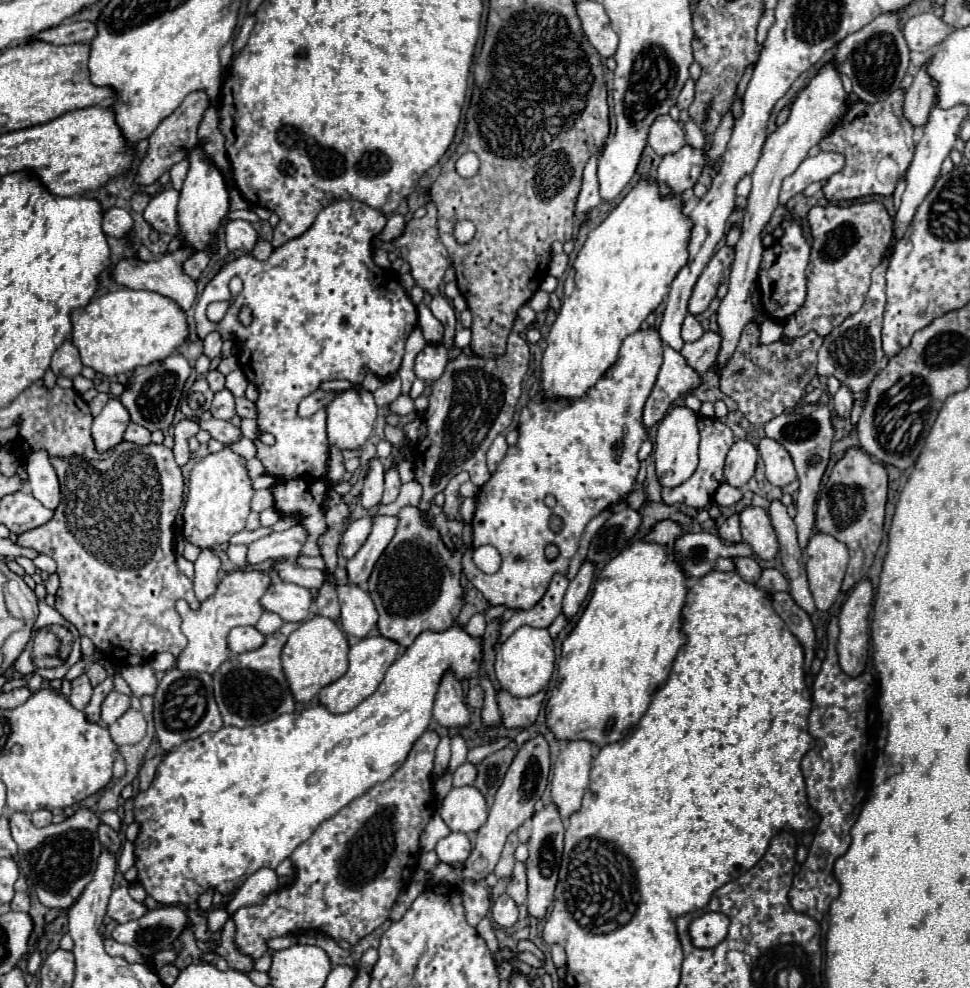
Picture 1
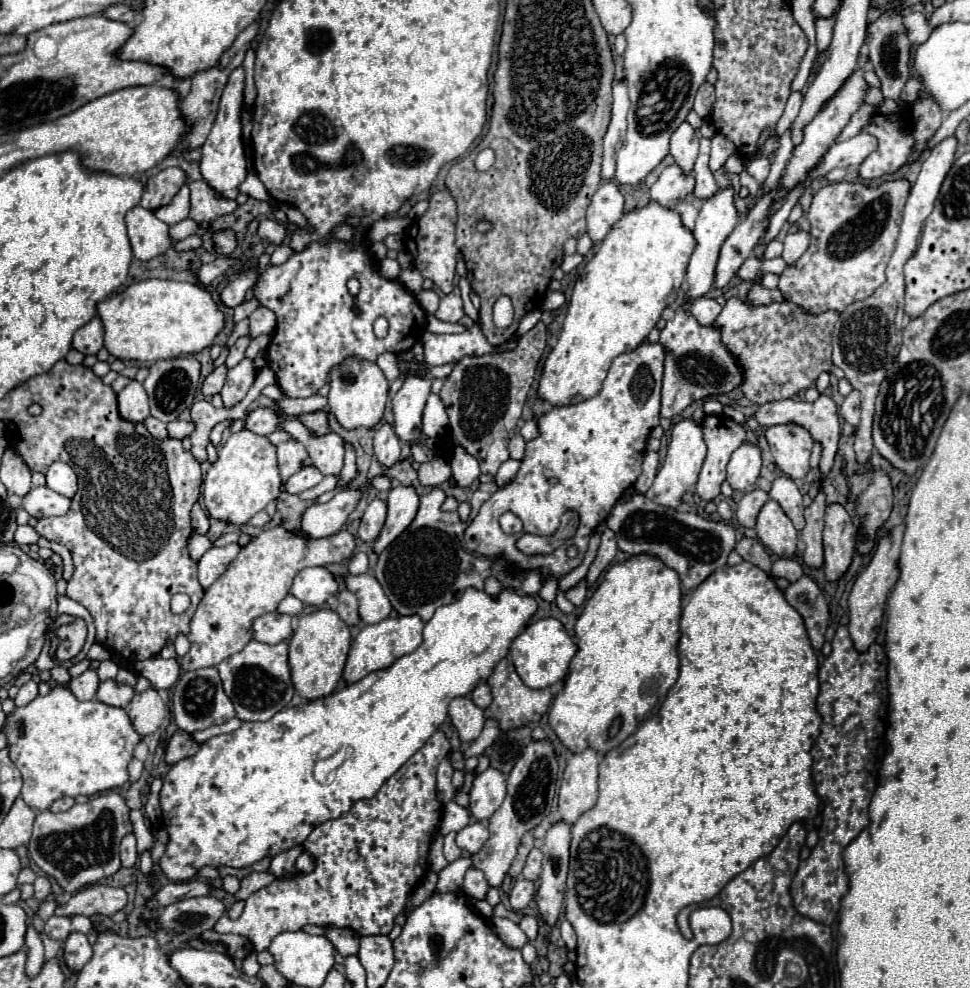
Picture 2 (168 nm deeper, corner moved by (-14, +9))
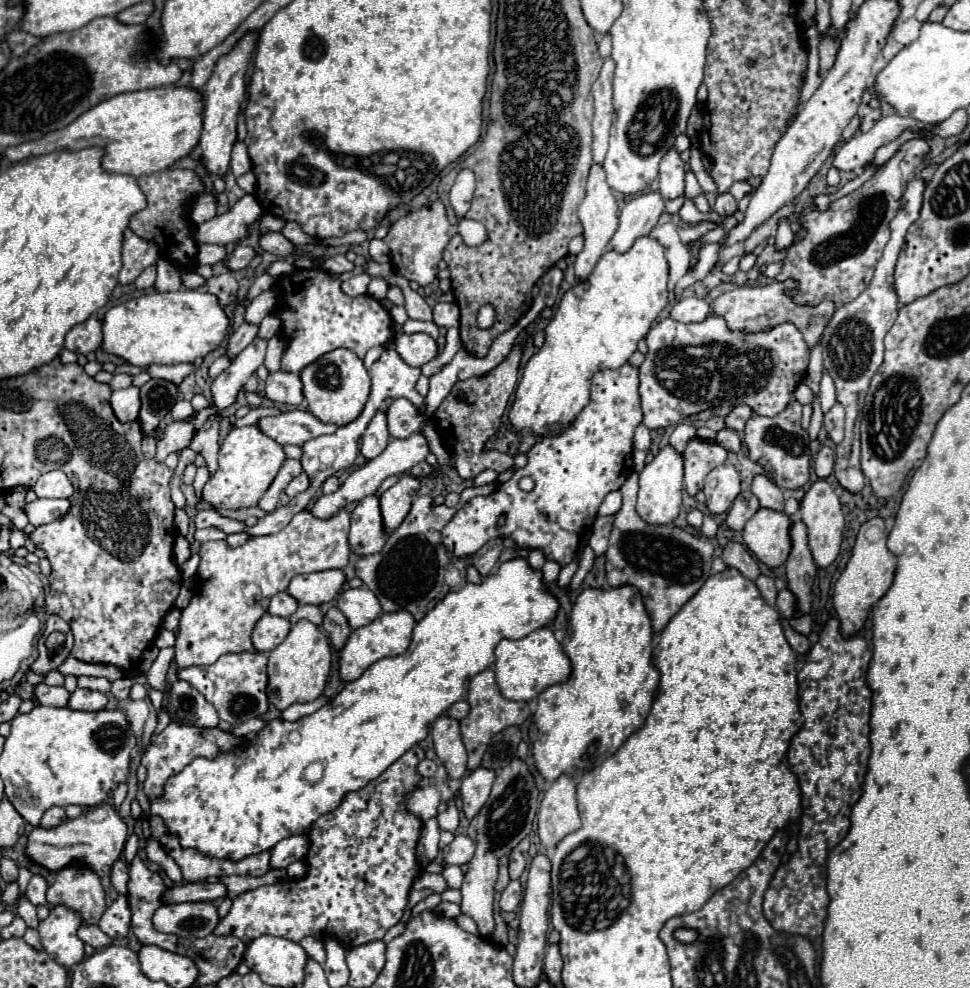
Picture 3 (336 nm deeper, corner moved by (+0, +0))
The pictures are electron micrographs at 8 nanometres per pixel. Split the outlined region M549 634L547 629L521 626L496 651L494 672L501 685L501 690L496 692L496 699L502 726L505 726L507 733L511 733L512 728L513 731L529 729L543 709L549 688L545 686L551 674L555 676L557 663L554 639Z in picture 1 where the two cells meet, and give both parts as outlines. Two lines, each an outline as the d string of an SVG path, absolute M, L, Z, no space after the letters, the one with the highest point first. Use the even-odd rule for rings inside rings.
M521 626L507 638L507 641L496 651L494 665L494 672L501 688L518 697L533 696L549 688L545 686L551 674L555 676L557 663L554 639L549 634L547 629Z
M503 688L496 692L498 710L506 732L511 733L512 728L513 731L529 729L538 720L538 714L543 709L547 696L547 690L528 697L512 696Z

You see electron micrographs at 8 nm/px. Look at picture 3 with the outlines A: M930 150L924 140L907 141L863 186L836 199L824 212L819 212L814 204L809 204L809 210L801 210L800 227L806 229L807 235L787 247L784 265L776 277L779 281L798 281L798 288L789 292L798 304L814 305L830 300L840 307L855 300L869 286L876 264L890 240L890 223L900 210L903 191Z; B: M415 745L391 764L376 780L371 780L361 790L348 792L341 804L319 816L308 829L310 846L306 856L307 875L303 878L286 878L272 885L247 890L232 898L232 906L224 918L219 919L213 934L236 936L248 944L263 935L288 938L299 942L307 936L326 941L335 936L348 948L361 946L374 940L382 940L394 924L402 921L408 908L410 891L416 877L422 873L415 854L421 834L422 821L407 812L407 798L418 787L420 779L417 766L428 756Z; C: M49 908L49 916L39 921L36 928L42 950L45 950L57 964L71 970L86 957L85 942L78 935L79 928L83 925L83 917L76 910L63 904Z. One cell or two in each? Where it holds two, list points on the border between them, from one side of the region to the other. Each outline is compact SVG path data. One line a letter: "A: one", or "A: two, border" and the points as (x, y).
A: one
B: one
C: one

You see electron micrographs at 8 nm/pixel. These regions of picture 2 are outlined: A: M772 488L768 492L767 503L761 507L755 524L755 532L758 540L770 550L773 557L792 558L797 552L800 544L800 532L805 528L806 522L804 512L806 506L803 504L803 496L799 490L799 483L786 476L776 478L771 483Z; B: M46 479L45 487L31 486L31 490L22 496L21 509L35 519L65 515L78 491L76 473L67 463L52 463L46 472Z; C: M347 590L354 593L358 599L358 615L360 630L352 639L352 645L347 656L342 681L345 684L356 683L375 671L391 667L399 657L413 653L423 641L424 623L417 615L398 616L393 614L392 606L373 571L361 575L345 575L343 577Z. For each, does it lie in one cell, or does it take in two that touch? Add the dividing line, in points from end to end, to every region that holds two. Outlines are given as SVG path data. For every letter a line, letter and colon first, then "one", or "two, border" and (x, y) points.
A: two, border (770, 499), (772, 498), (780, 506), (799, 532)
B: two, border (45, 486), (58, 492), (71, 499)
C: two, border (393, 614), (378, 622), (361, 624)

